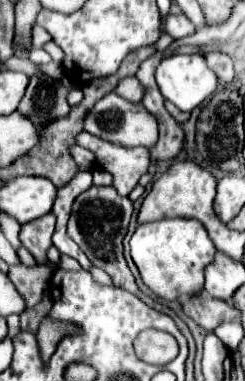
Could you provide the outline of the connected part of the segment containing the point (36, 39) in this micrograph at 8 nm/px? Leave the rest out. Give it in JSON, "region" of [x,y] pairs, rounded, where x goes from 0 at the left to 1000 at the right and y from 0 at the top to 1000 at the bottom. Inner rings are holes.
{"region":[[[135,68],[135,94],[127,94],[127,105],[135,105],[135,126],[167,126],[176,115],[192,115],[192,110],[208,105],[208,94],[200,94],[200,84],[176,79],[167,68]]]}

